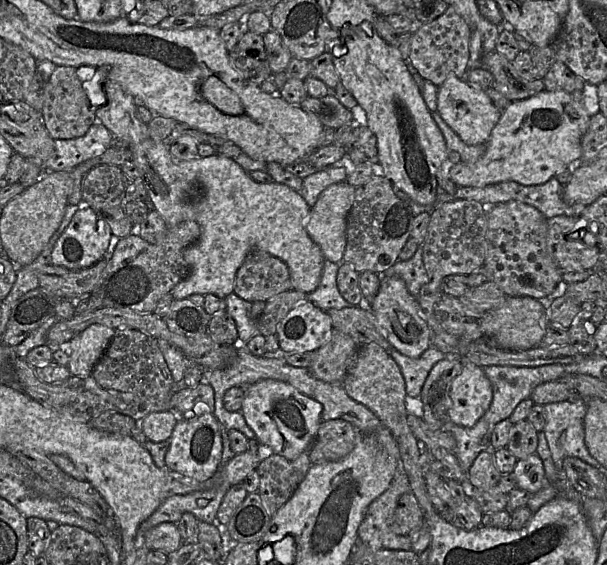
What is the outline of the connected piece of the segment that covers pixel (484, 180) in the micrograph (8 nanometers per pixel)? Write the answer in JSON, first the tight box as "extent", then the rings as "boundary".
{"extent":[449,89,590,187],"boundary":[[[544,89],[529,98],[512,101],[493,128],[483,156],[475,163],[453,164],[449,177],[457,187],[484,187],[504,181],[522,185],[543,184],[580,162],[582,137],[588,129],[590,118],[582,90],[566,92]]]}

